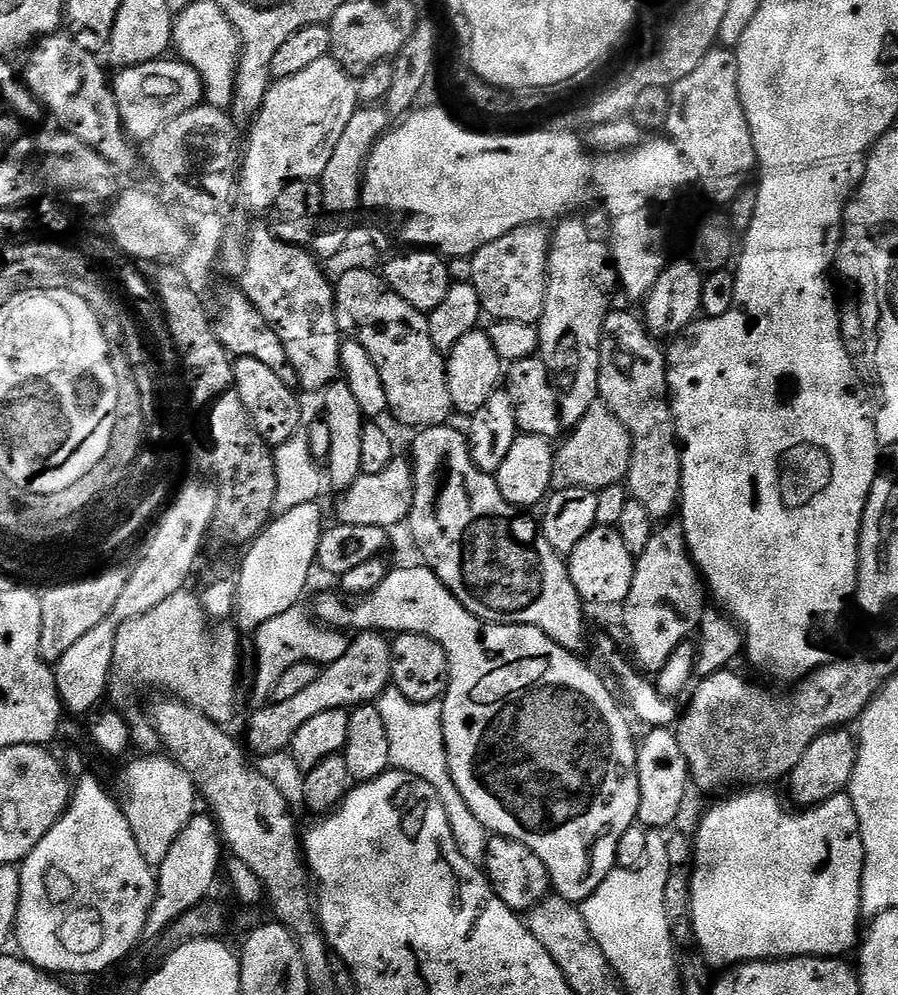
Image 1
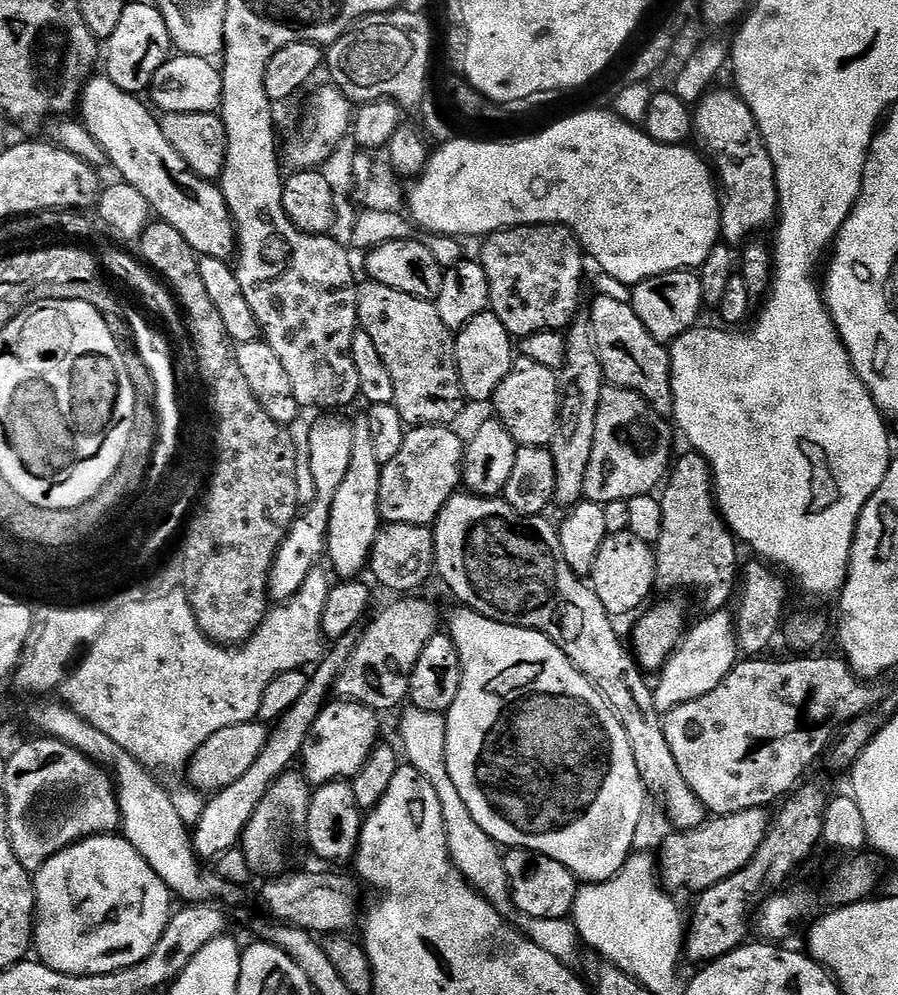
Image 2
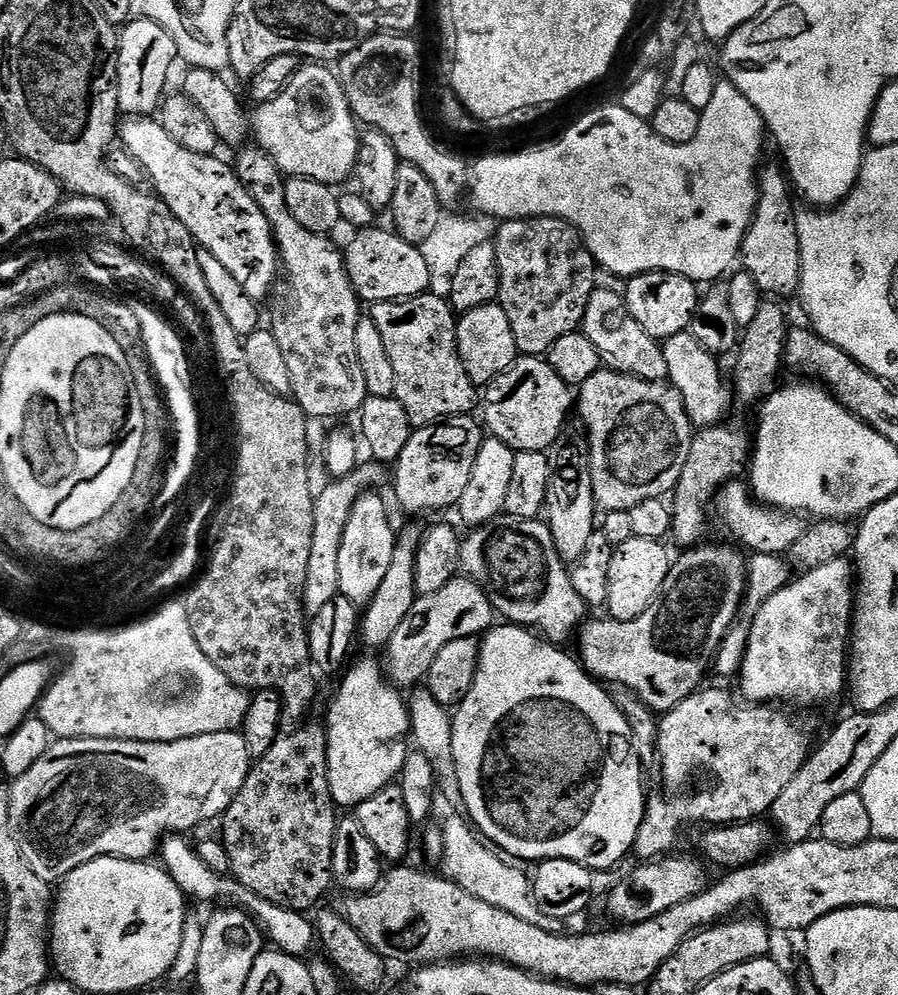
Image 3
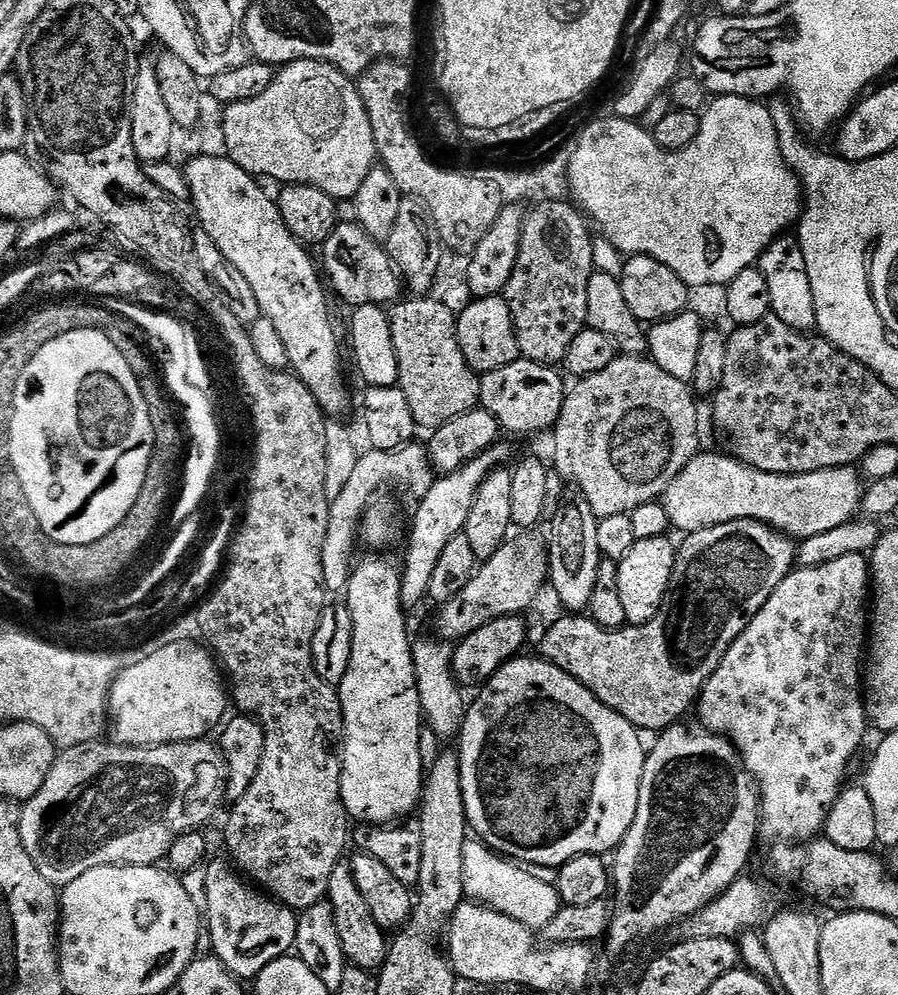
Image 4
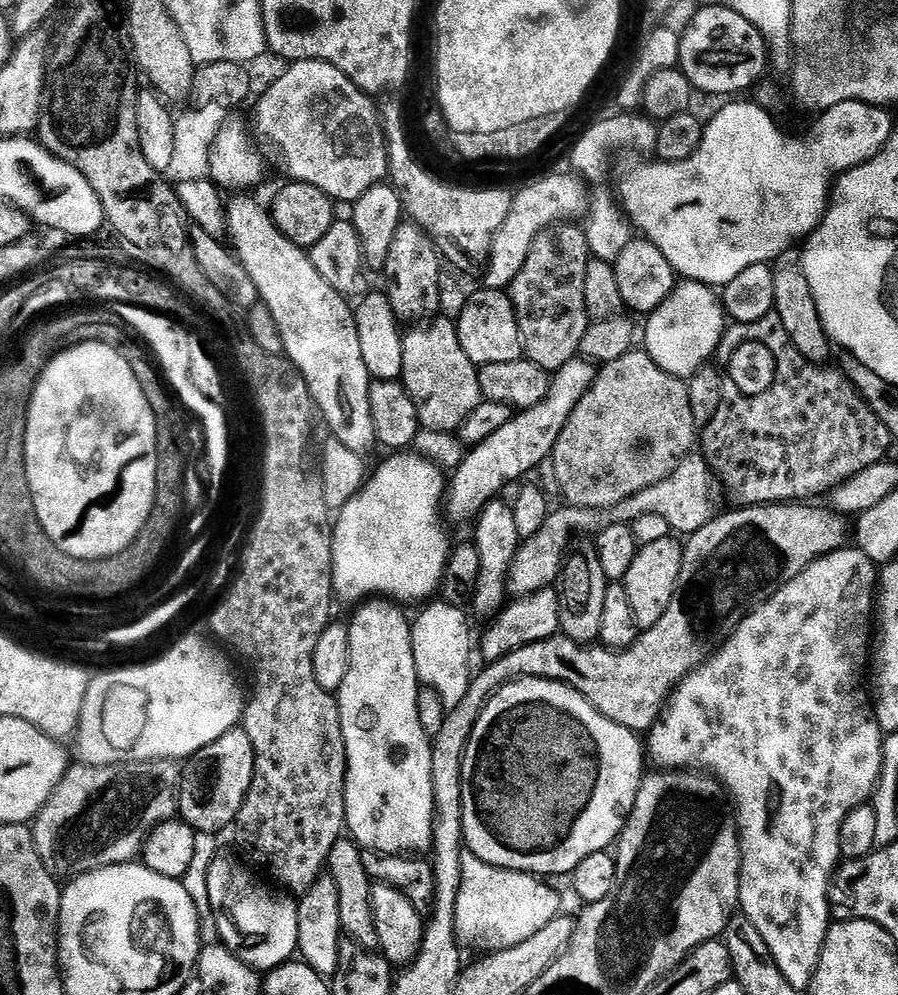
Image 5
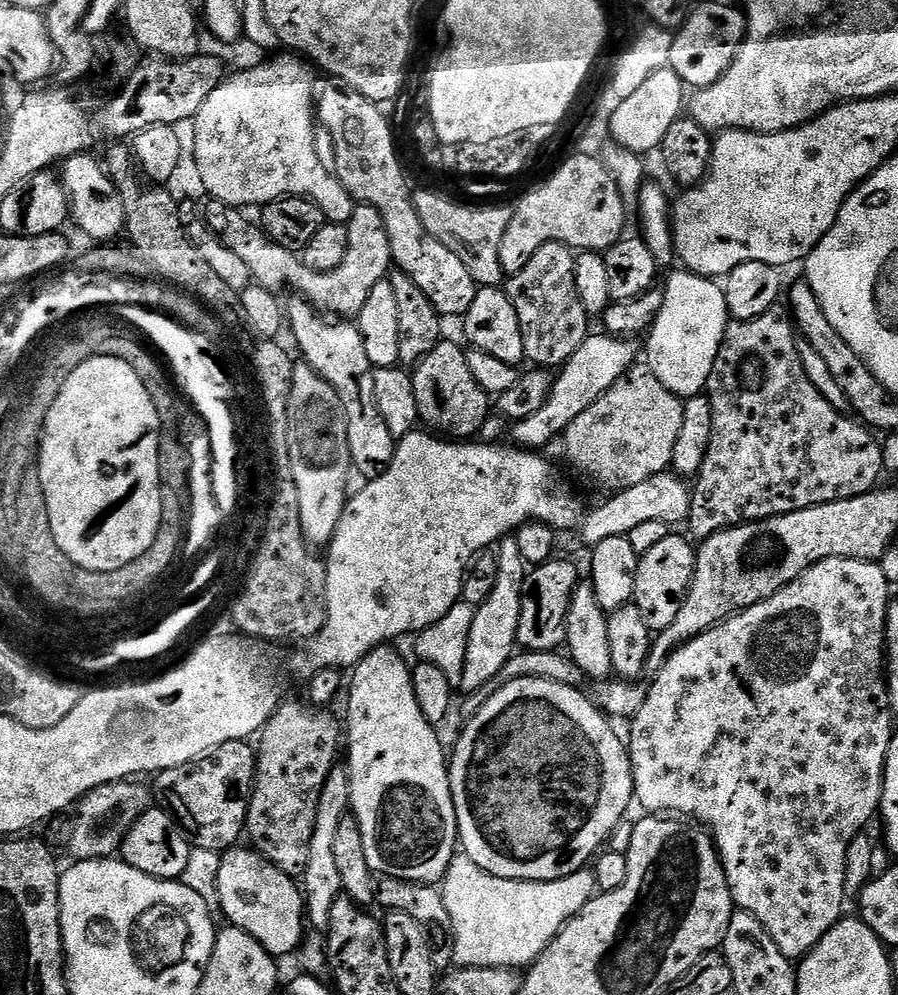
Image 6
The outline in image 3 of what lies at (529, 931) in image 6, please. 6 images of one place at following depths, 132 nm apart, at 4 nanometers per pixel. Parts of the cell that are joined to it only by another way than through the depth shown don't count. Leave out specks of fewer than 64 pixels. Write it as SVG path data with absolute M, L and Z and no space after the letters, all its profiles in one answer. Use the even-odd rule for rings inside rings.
M460 814L448 815L452 816L446 817L444 824L442 823L444 834L443 875L447 879L453 880L458 886L462 886L462 890L466 890L466 894L474 894L474 898L482 898L482 902L490 902L490 906L498 906L498 910L506 910L506 914L514 914L534 926L542 926L542 930L564 932L565 921L551 920L549 916L542 914L536 900L531 896L532 885L529 873L515 868L515 866L520 866L509 862L499 851L489 847L478 835L477 829L463 815L461 815L462 817Z

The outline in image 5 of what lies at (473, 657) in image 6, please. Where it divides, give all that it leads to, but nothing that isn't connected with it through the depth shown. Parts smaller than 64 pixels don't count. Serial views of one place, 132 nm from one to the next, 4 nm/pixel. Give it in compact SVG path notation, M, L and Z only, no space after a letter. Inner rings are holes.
M500 498L491 500L480 511L480 515L474 524L476 527L474 543L478 550L478 559L482 562L482 570L478 570L478 590L474 594L470 608L473 613L476 611L484 619L484 622L499 616L500 611L506 607L506 601L510 596L508 571L512 568L516 551L522 543L518 534L518 526L514 522L514 510L511 503L505 502L503 504L502 501L503 499Z

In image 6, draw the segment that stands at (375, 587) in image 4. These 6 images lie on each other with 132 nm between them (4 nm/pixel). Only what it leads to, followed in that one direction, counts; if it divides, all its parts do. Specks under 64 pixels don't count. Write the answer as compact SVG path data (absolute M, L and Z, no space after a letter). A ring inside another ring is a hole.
M395 647L375 648L350 672L348 724L346 720L346 767L352 779L350 812L360 823L366 858L373 873L419 884L436 884L443 881L448 867L458 854L460 842L456 807L448 777L450 760L446 748L444 752L436 737L437 729L425 718L422 710L418 710L410 664L392 648ZM372 804L384 804L384 809L377 816L372 816Z

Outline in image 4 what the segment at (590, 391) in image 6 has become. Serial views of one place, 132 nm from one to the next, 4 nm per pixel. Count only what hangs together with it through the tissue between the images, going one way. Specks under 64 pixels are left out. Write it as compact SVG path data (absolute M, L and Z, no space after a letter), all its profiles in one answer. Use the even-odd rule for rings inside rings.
M497 442L481 456L466 462L456 472L450 472L433 479L430 490L415 505L416 513L412 516L412 529L408 532L408 549L404 552L404 564L400 573L400 600L405 609L412 610L415 604L425 603L430 590L430 577L442 550L460 532L464 531L466 518L470 518L470 506L474 506L476 492L486 482L494 469L507 465L508 448L503 442Z

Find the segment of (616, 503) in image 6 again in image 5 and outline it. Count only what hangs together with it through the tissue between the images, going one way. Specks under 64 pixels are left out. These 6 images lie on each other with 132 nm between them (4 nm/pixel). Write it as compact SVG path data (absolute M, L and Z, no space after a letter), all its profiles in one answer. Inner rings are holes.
M693 454L678 462L678 470L670 474L670 478L662 478L662 482L654 482L646 490L638 490L626 502L618 502L613 508L574 508L563 506L549 511L542 530L534 534L534 538L523 541L516 551L512 568L508 571L508 590L513 597L529 596L543 588L553 587L557 583L560 569L564 567L566 553L570 545L583 532L595 534L611 524L630 524L645 514L658 514L666 522L670 522L673 533L691 534L706 526L714 515L712 509L712 488L714 477L708 468L703 455Z

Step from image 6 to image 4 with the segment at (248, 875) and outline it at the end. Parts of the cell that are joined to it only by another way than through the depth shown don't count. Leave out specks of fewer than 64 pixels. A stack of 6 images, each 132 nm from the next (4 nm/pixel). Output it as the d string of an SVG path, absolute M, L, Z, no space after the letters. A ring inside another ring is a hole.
M209 859L205 867L206 931L213 939L212 952L216 959L221 960L233 976L255 978L270 962L293 951L297 913L245 882L237 869L222 859Z

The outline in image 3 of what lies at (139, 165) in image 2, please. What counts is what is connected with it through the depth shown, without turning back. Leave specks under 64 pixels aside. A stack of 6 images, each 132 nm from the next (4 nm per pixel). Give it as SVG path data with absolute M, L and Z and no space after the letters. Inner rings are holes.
M156 118L125 119L119 125L118 140L138 161L147 179L148 176L152 179L155 195L170 206L197 245L210 250L234 274L252 300L263 302L272 283L275 280L277 283L280 254L266 214L262 214L258 202L254 202L244 183L236 177L235 167L231 163L223 164L219 155L203 156L178 146Z

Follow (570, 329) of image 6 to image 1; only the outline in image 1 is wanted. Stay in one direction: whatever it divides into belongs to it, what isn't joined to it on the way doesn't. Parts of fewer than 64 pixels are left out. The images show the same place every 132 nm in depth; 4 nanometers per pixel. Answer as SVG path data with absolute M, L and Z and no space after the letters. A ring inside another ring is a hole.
M543 223L518 226L494 242L486 242L471 256L473 276L470 283L478 290L485 317L493 321L526 322L539 325L546 306L548 289L548 255L552 253L552 237Z

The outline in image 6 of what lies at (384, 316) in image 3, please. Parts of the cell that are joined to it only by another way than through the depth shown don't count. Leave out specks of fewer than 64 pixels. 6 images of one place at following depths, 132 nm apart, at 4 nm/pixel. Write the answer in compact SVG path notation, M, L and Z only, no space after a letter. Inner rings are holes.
M441 340L430 354L426 354L426 358L415 365L412 381L418 414L429 429L448 438L472 438L479 433L490 414L490 397L478 382L474 382L468 352L463 347Z

